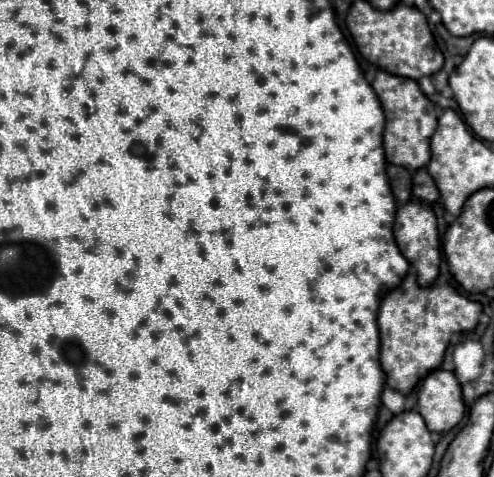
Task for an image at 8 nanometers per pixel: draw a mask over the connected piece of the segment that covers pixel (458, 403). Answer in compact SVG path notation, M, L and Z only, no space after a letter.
M436 369L422 381L422 387L418 393L418 413L424 417L430 433L444 433L460 423L464 415L464 399L462 399L462 387L456 381L454 373Z

